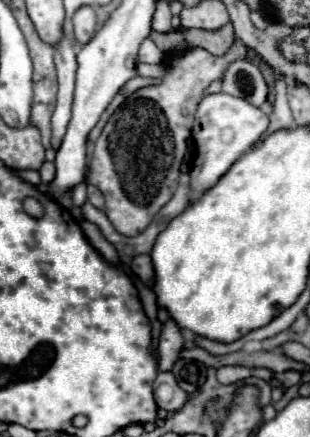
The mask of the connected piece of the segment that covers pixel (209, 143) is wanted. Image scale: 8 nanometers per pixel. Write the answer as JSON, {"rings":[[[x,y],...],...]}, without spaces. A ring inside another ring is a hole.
{"rings":[[[224,92],[204,96],[202,102],[198,104],[192,128],[192,136],[196,142],[196,158],[190,170],[190,188],[194,190],[192,200],[210,190],[210,186],[214,186],[214,182],[218,182],[218,178],[222,178],[222,174],[226,174],[226,170],[230,170],[230,166],[260,140],[266,128],[268,116],[260,108],[246,102],[244,98],[236,98]]]}

